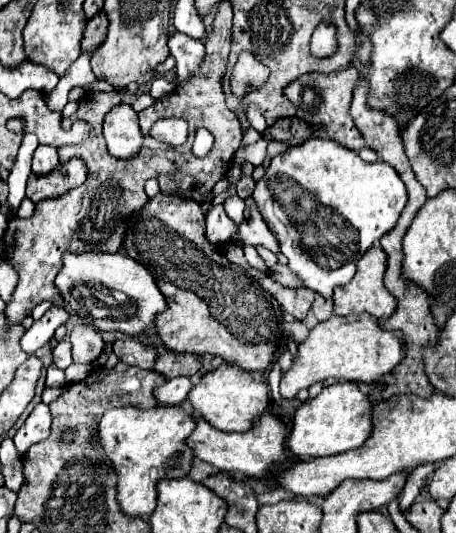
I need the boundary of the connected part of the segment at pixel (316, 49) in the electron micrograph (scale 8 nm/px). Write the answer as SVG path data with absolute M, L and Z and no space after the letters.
M318 25L318 29L314 31L312 35L312 41L310 41L310 49L316 57L328 57L330 53L334 53L336 49L336 39L334 39L334 25Z

